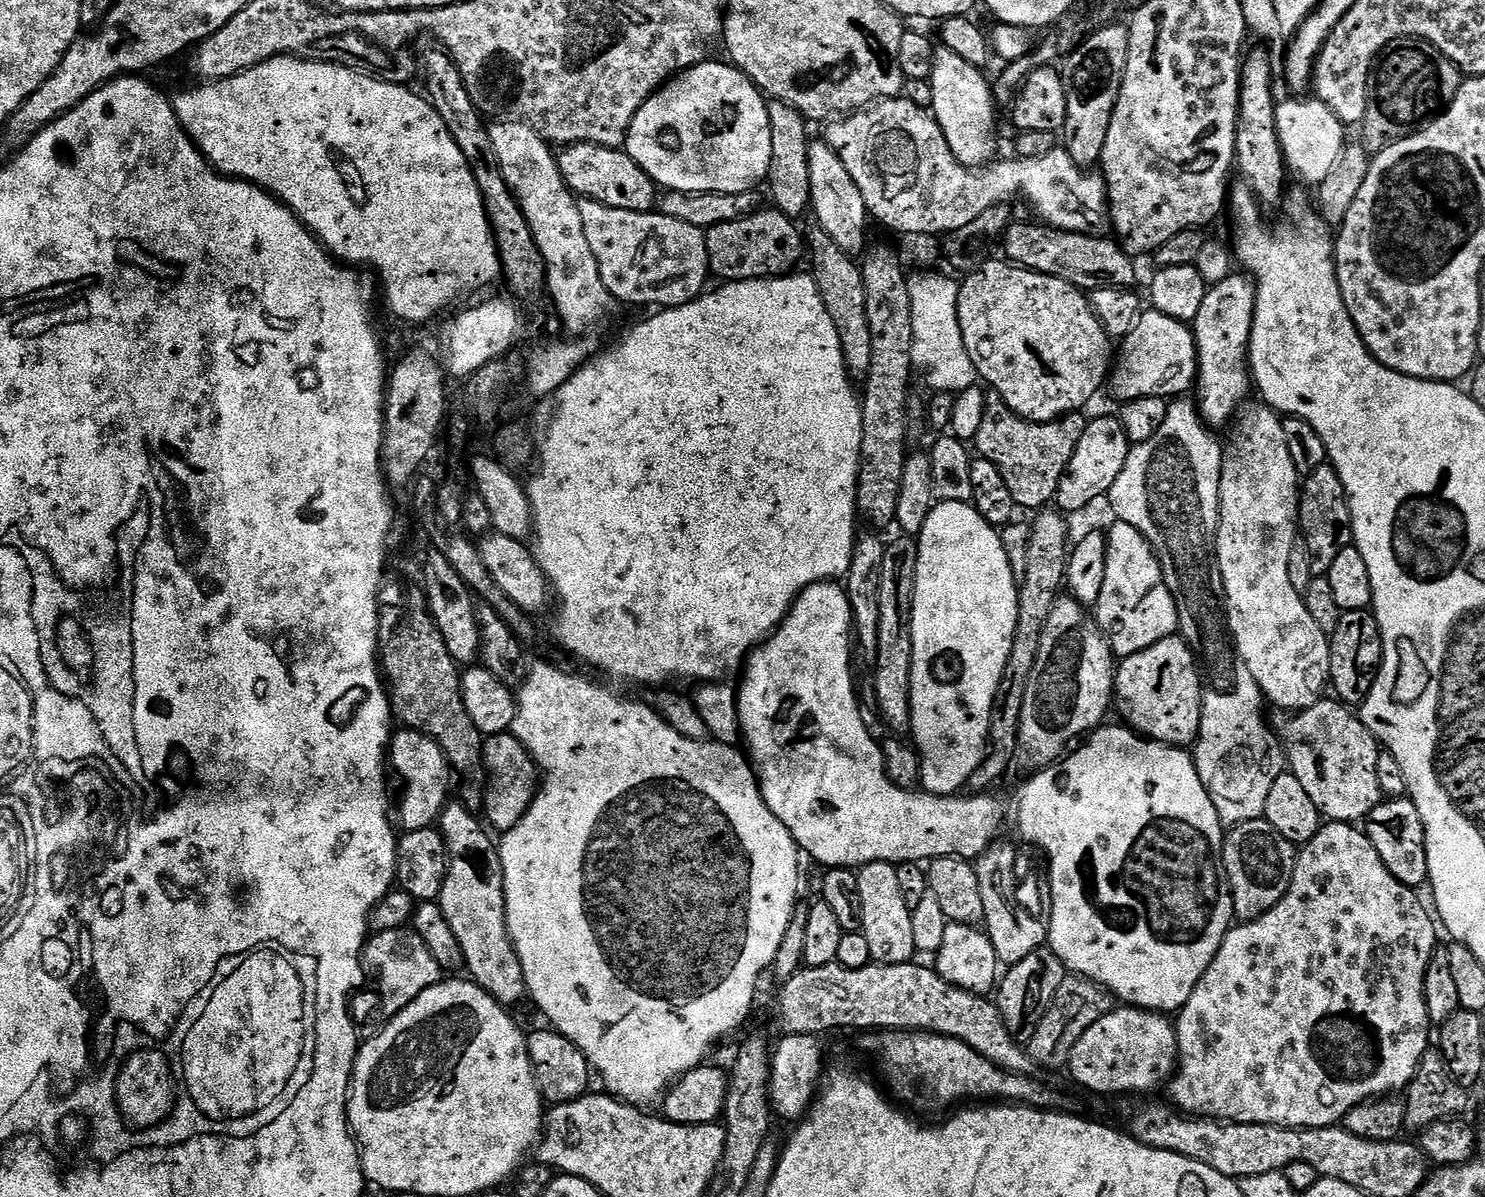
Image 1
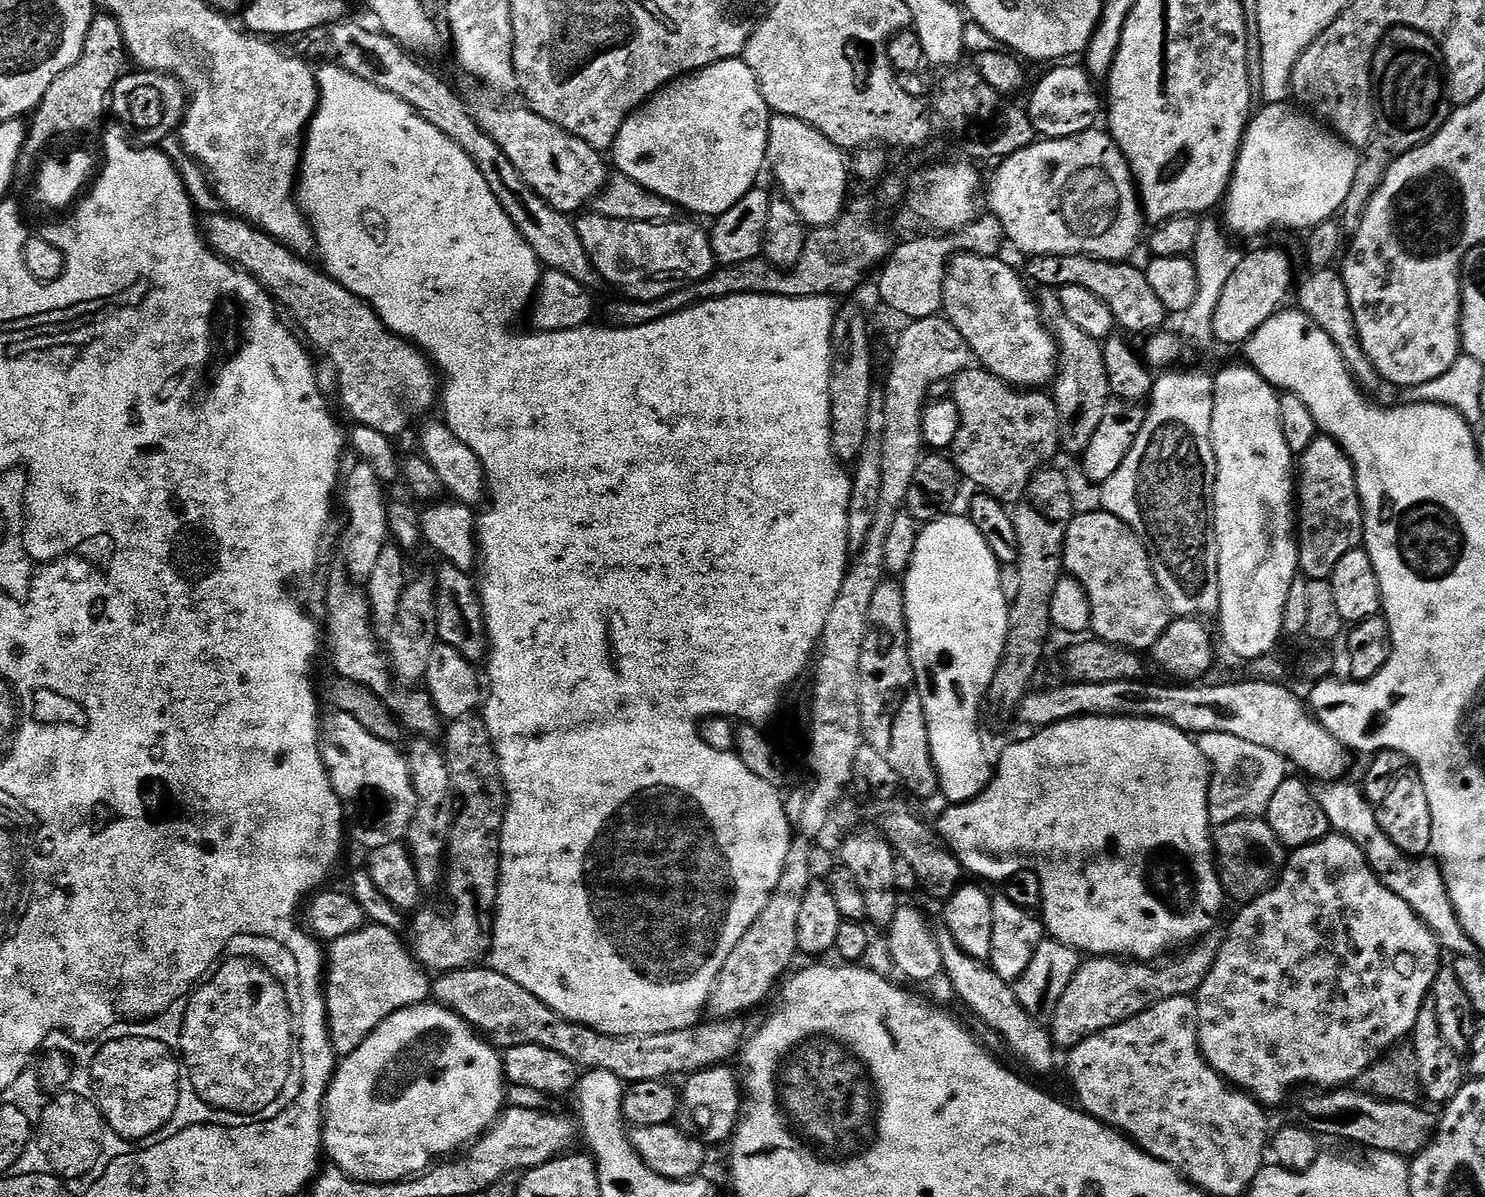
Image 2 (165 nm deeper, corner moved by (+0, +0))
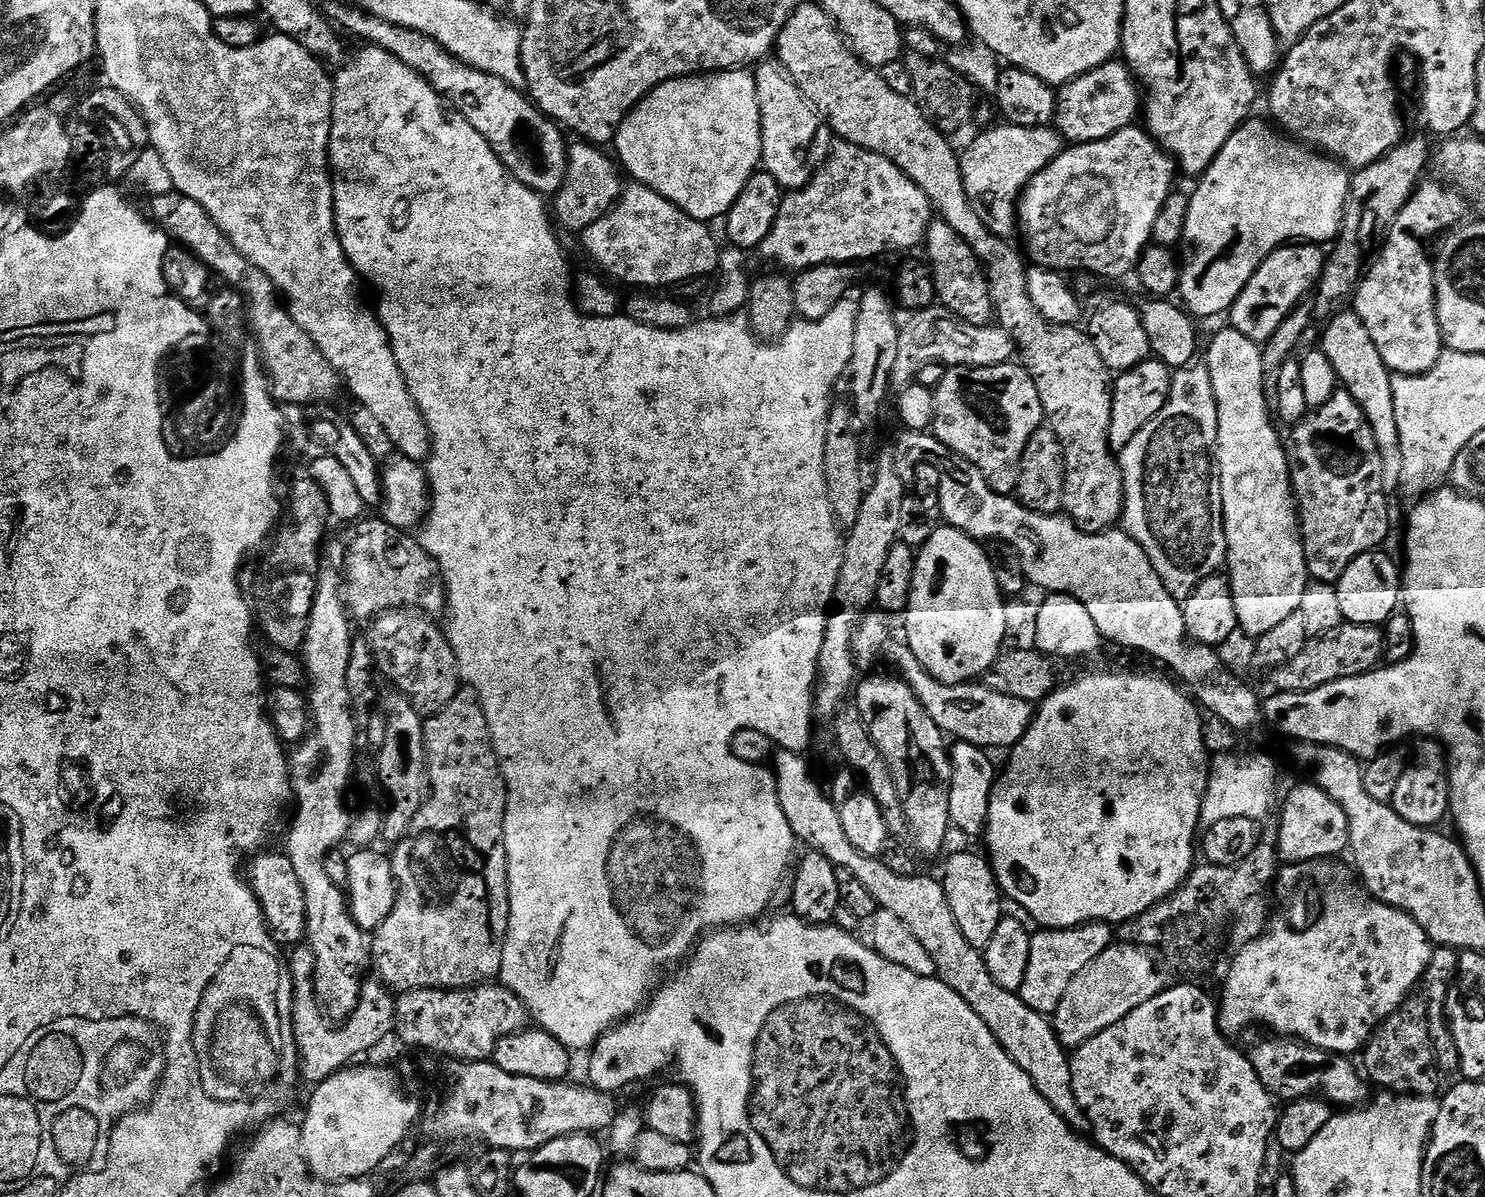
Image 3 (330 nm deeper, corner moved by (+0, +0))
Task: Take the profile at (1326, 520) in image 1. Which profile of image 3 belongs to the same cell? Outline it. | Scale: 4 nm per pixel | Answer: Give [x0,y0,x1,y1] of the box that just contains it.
[1286,390,1388,584]

